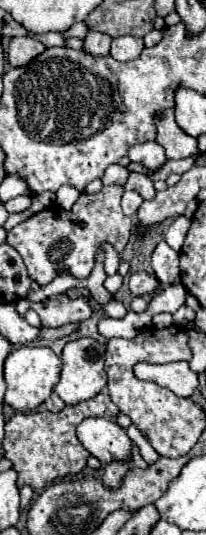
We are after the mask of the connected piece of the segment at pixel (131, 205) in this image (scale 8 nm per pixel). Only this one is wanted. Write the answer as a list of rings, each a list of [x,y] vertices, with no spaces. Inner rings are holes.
[[[124,192],[124,196],[122,196],[122,212],[126,216],[134,216],[142,202],[144,200],[142,200],[140,194],[136,194],[136,192]]]

